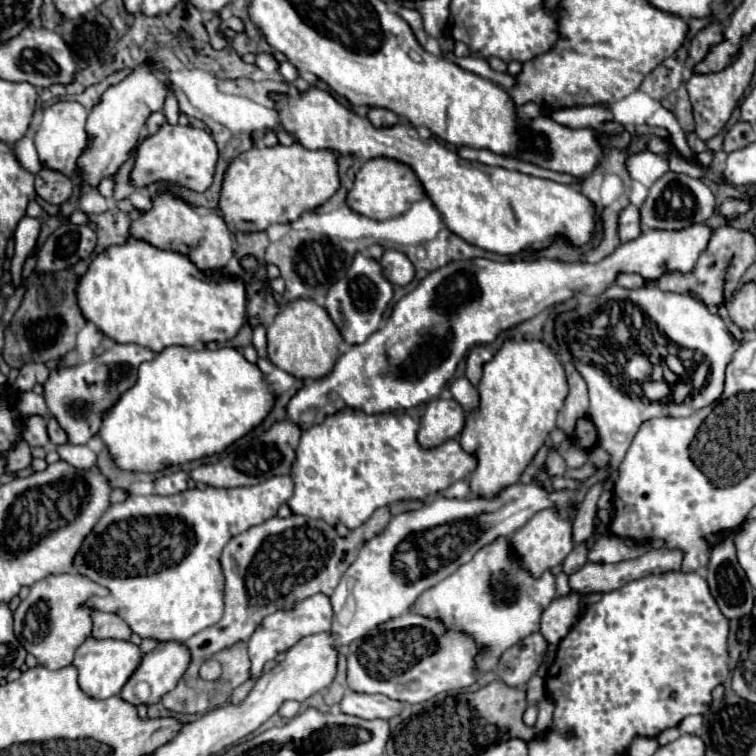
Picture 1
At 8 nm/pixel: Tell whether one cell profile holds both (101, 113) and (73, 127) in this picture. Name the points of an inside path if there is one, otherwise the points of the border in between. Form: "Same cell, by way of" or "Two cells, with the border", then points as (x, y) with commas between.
Two cells, with the border (70, 177), (72, 170), (75, 169), (75, 161), (78, 161), (79, 153), (82, 153), (83, 147), (87, 145), (85, 125), (89, 111)

